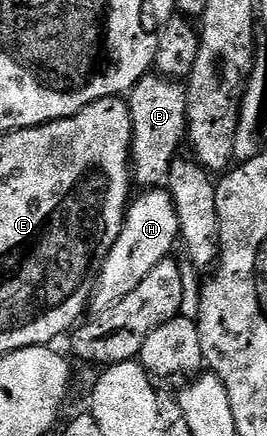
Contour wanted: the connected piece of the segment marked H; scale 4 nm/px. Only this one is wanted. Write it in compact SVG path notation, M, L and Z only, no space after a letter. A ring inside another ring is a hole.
M162 187L147 189L139 194L129 202L120 235L116 243L112 243L112 251L108 251L102 270L98 272L94 296L90 298L88 306L91 314L97 315L116 307L116 303L136 291L156 263L164 263L164 259L175 252L174 245L176 249L179 244L178 216L173 197Z

